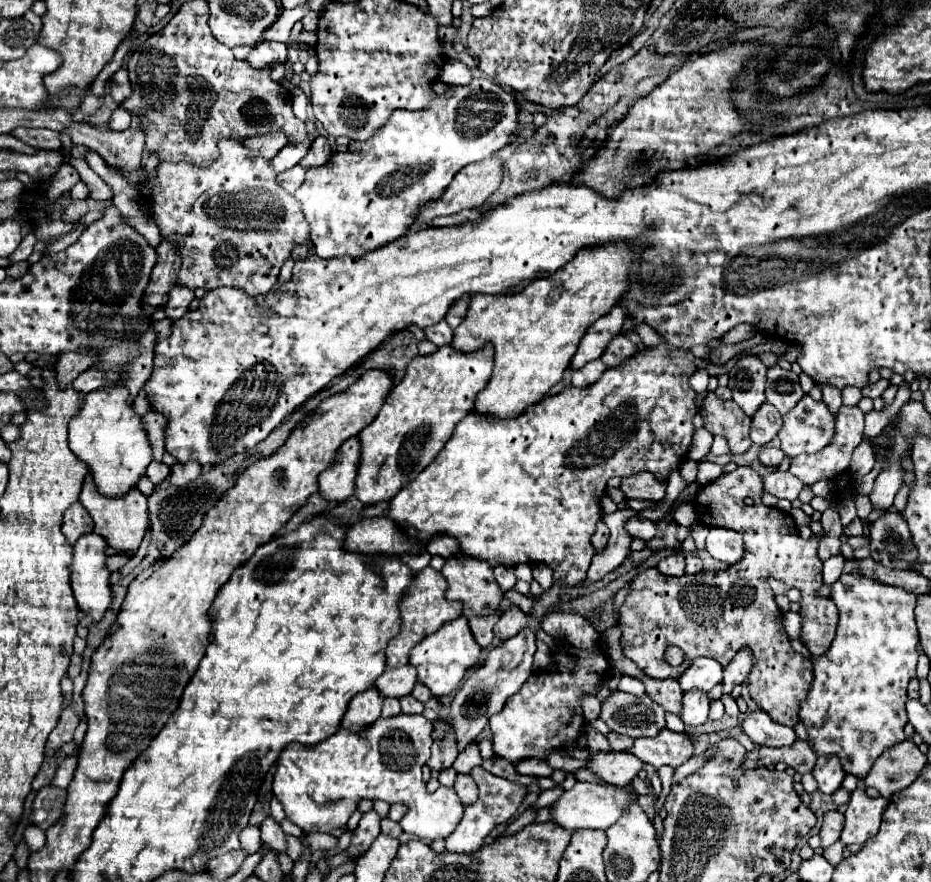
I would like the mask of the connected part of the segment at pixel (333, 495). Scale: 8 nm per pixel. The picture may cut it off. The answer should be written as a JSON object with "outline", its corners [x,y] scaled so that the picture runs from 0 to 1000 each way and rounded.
{"outline":[[[375,497],[360,517],[358,528],[343,537],[343,560],[351,569],[371,569],[379,562],[381,537],[386,524],[386,501]]]}

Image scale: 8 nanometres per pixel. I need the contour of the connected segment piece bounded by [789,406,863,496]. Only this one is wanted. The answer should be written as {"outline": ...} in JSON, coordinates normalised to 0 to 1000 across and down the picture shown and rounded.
{"outline":[[[903,460],[901,469],[899,469],[899,481],[897,481],[897,494],[895,499],[890,501],[890,506],[886,506],[882,512],[875,512],[875,515],[858,515],[852,519],[850,524],[850,531],[847,535],[852,540],[858,540],[858,544],[867,551],[873,551],[875,546],[880,544],[895,544],[895,546],[901,546],[901,558],[908,562],[908,553],[912,551],[914,546],[914,540],[912,540],[912,528],[914,528],[914,515],[916,510],[925,503],[927,499],[927,469],[921,460],[912,463],[912,460]]]}

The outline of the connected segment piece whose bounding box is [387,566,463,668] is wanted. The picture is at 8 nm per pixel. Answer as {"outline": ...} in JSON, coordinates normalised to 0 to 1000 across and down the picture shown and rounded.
{"outline":[[[463,642],[454,644],[452,649],[448,649],[444,653],[444,660],[439,662],[439,667],[435,669],[431,683],[429,683],[429,694],[431,694],[431,714],[424,723],[418,726],[416,732],[416,755],[418,757],[426,757],[439,751],[439,737],[450,730],[456,721],[465,719],[469,712],[474,712],[478,705],[489,703],[491,698],[495,698],[497,687],[493,683],[482,683],[478,678],[478,655],[474,653],[474,649],[465,646]]]}

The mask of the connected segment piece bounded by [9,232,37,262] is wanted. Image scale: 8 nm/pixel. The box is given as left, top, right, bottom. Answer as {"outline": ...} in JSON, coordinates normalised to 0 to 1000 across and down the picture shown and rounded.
{"outline":[[[31,263],[31,268],[25,270],[25,274],[16,281],[16,286],[10,290],[10,295],[12,295],[12,297],[25,297],[25,295],[29,295],[29,293],[33,290],[33,286],[35,286],[35,277],[38,277],[38,274],[40,274],[38,265]]]}

